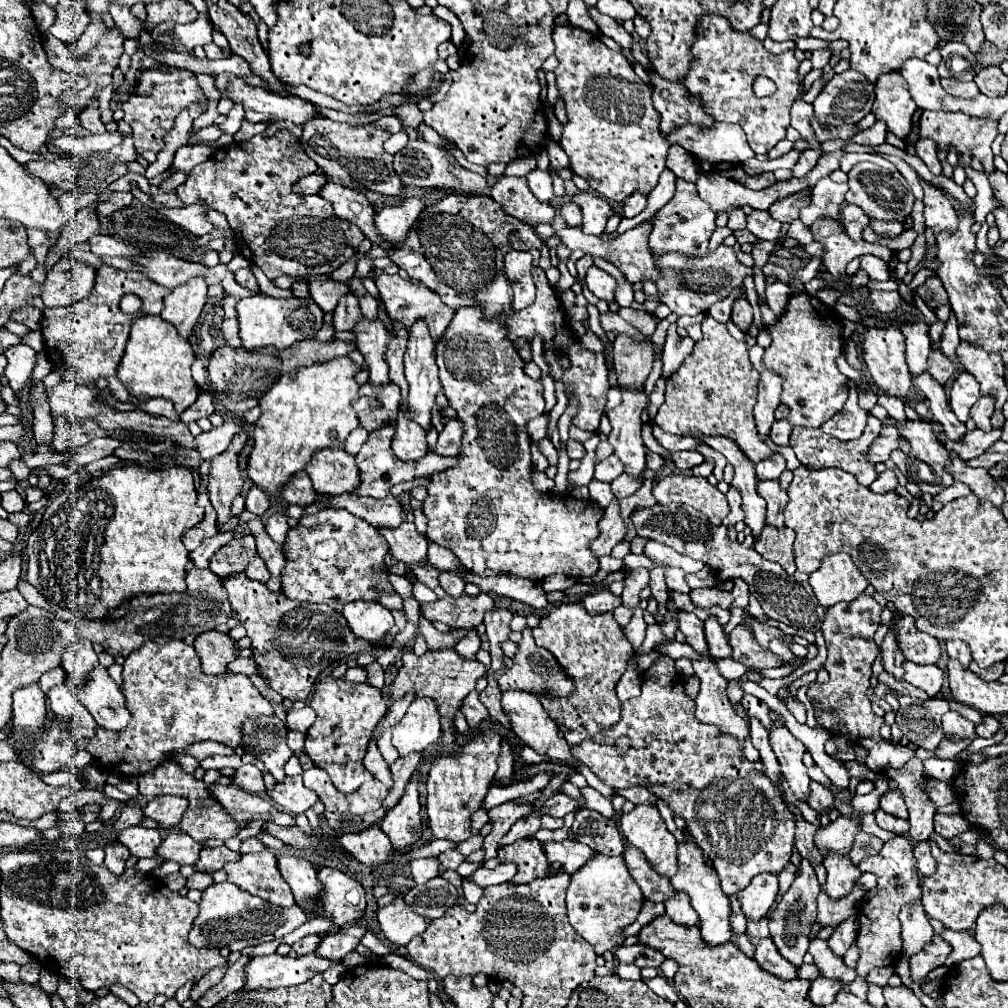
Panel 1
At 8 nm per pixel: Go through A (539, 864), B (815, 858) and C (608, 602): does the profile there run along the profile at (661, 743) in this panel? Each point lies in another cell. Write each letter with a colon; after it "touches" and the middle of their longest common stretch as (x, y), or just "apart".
A: apart
B: touches (795, 824)
C: apart

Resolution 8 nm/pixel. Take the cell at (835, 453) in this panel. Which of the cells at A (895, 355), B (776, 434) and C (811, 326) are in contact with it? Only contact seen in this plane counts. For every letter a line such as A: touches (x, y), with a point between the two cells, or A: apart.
A: apart
B: touches (789, 436)
C: touches (806, 427)

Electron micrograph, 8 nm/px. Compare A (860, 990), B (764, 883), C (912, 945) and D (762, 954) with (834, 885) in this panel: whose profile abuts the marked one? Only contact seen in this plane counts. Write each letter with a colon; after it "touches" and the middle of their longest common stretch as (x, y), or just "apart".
A: apart
B: apart
C: apart
D: apart

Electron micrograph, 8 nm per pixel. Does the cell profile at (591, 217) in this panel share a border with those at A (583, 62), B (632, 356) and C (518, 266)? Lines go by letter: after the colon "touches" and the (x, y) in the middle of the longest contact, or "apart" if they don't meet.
A: touches (598, 194)
B: apart
C: apart

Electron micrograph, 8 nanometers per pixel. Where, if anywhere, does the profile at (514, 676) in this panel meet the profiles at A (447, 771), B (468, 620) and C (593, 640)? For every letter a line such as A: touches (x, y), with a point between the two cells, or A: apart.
A: apart
B: apart
C: touches (558, 665)

